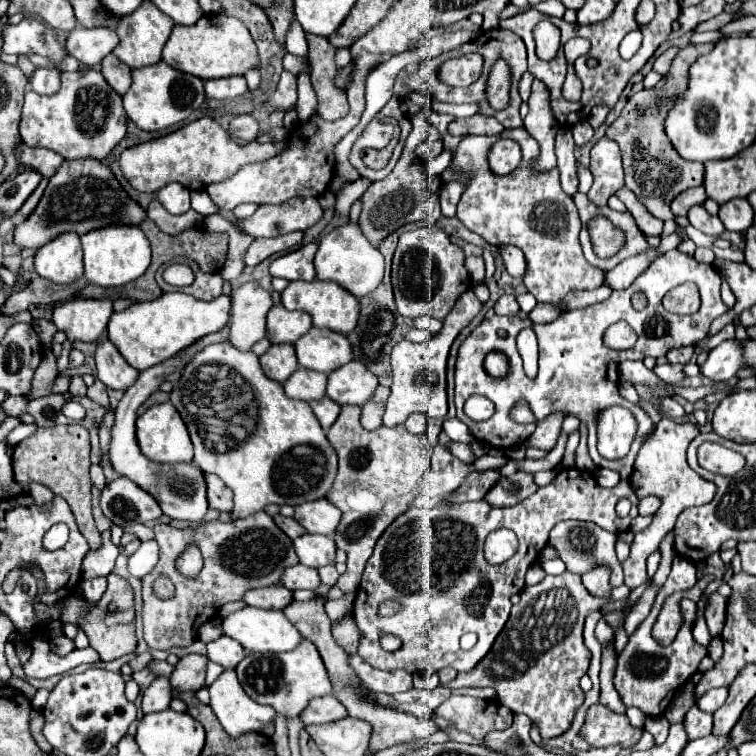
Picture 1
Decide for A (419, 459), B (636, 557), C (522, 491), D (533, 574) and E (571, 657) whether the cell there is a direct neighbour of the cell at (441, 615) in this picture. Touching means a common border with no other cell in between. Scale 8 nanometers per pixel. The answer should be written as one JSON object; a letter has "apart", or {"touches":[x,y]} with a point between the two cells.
{"A":{"touches":[375,545]},"B":{"touches":[633,490]},"C":{"touches":[492,504]},"D":{"touches":[526,571]},"E":{"touches":[492,643]}}

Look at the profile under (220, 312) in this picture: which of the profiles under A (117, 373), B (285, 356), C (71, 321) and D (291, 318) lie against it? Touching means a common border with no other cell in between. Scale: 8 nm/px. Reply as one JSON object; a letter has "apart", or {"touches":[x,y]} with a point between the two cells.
{"A":{"touches":[121,354]},"B":"apart","C":{"touches":[107,324]},"D":"apart"}

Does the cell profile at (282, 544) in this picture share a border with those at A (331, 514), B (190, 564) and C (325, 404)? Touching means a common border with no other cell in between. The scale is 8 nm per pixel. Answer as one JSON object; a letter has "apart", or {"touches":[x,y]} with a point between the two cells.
{"A":"apart","B":{"touches":[181,552]},"C":"apart"}

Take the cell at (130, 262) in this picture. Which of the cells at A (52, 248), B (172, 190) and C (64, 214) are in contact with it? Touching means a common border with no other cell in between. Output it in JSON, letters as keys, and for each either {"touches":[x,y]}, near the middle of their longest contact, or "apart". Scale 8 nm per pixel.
{"A":{"touches":[82,256]},"B":"apart","C":{"touches":[109,226]}}

